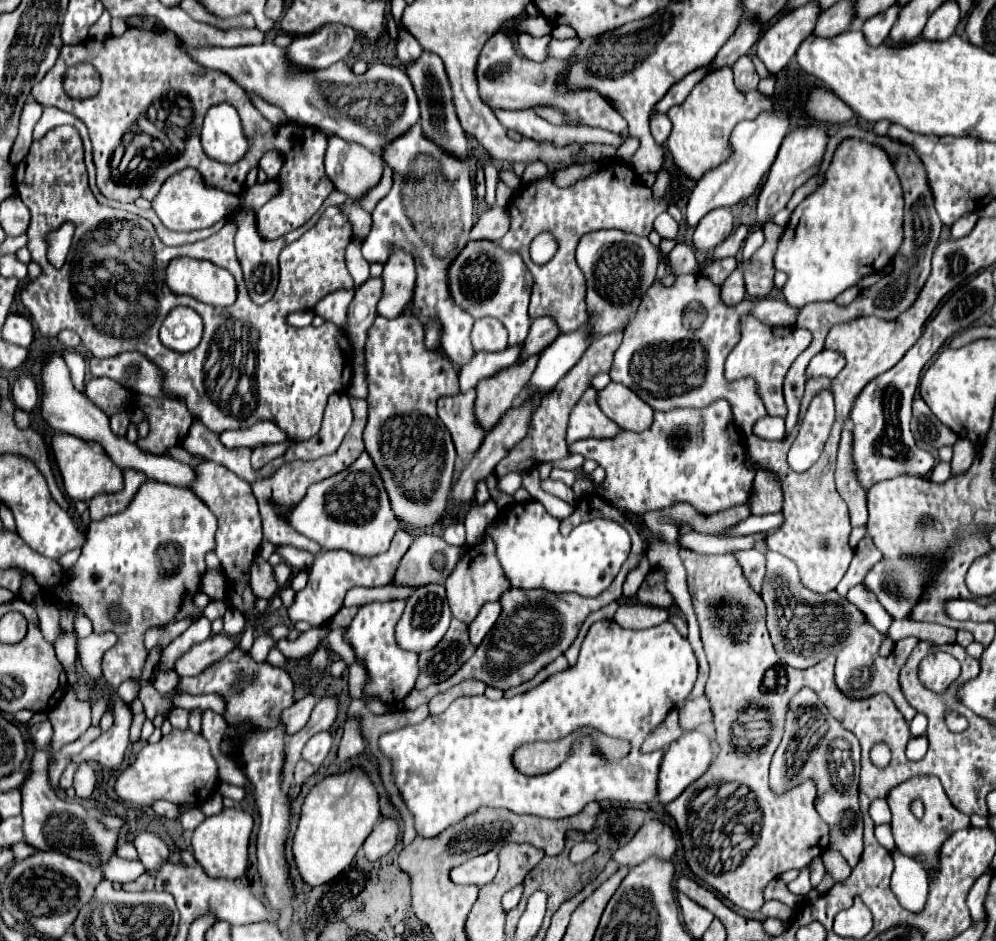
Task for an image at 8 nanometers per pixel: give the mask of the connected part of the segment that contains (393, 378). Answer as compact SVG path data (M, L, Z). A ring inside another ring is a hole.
M400 315L396 319L384 319L384 317L376 317L374 325L370 327L368 331L368 341L366 341L366 373L368 373L368 425L364 429L364 445L366 445L366 451L368 455L372 457L382 481L384 481L384 487L388 489L388 497L392 501L392 511L396 513L396 517L400 519L400 523L404 527L410 527L410 529L428 529L428 527L434 527L444 509L446 509L446 503L448 503L448 497L450 497L450 485L452 485L452 475L454 475L454 469L456 469L456 451L454 451L454 445L452 445L452 437L446 429L446 425L440 421L438 413L436 413L436 403L440 397L448 397L448 395L458 395L460 389L458 389L458 371L452 367L452 363L448 361L448 357L442 353L442 351L428 351L424 347L424 329L422 329L422 323L414 317L414 315Z

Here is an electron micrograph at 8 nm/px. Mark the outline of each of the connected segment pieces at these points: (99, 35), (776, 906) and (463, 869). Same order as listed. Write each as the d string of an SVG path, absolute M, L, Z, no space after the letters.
M104 9L104 13L100 15L100 21L96 21L96 25L92 25L92 29L90 29L90 37L92 39L104 39L104 37L108 37L110 35L110 13L108 13L108 9Z
M766 901L764 905L762 905L762 909L760 909L760 913L764 915L764 917L776 917L776 919L780 919L780 921L784 921L784 923L788 923L790 921L790 907L788 905L784 905L782 901Z
M488 851L482 853L480 857L472 857L466 863L462 863L460 867L456 867L452 871L452 881L454 883L474 883L478 887L486 885L492 881L492 877L496 877L496 869L498 869L498 851Z

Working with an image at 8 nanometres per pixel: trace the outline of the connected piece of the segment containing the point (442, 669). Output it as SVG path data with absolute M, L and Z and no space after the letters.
M452 619L450 629L440 645L418 655L420 675L416 679L416 689L424 689L432 683L452 677L452 673L456 673L464 665L464 661L472 657L474 651L476 647L468 637L468 625Z

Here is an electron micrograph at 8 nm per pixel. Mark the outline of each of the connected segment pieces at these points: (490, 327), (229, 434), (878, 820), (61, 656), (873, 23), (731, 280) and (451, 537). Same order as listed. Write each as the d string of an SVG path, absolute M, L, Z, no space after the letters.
M492 317L478 319L472 329L472 345L476 351L506 351L508 331Z
M258 421L256 425L252 425L250 429L234 429L234 431L224 431L220 435L222 443L282 443L284 439L284 431L276 429L276 425L272 425L272 421Z
M876 799L876 801L872 801L872 805L870 805L868 811L870 811L868 815L872 815L872 819L874 819L874 825L890 823L890 809L888 809L886 799Z
M64 633L58 639L58 643L56 643L56 655L58 655L58 661L64 665L70 689L76 687L78 685L78 673L76 673L78 653L76 653L76 637L72 633Z
M894 3L892 7L888 7L884 13L878 13L876 17L870 17L864 25L862 25L862 31L868 39L870 45L880 45L888 39L890 35L890 29L892 25L896 23L898 19L898 13L900 13L900 3Z
M740 267L722 283L722 299L726 305L738 305L746 297L744 291L744 277L740 273Z
M452 523L450 527L446 527L446 531L444 531L444 539L446 539L450 545L462 547L462 545L466 543L466 531L464 531L464 523Z

